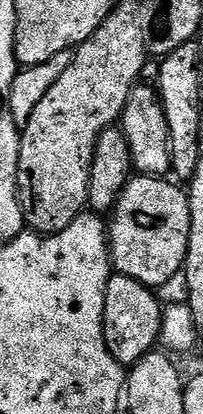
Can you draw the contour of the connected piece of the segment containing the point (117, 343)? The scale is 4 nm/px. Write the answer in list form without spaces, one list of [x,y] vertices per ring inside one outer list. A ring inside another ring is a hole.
[[[113,273],[106,288],[104,305],[104,339],[106,348],[118,360],[121,366],[132,368],[142,358],[154,350],[160,342],[165,307],[155,298],[153,291],[130,276]]]

